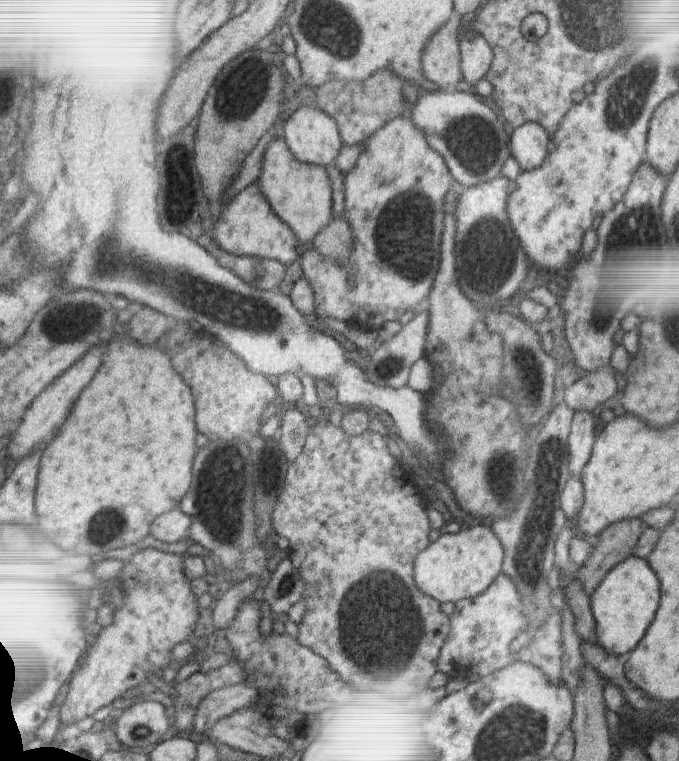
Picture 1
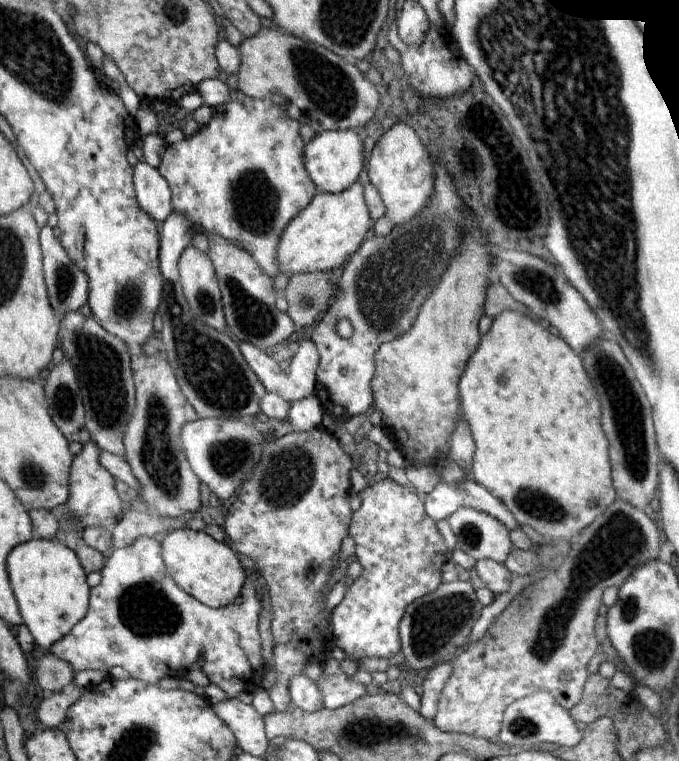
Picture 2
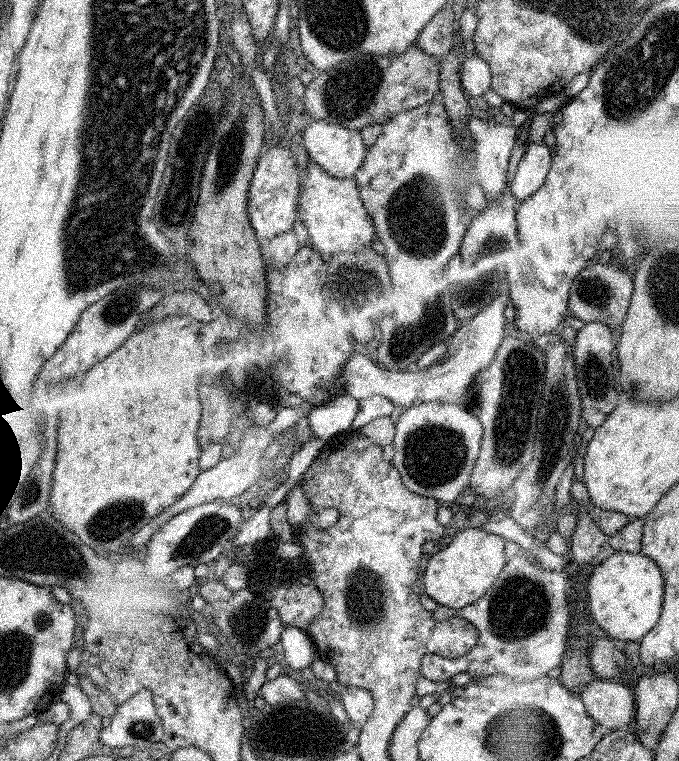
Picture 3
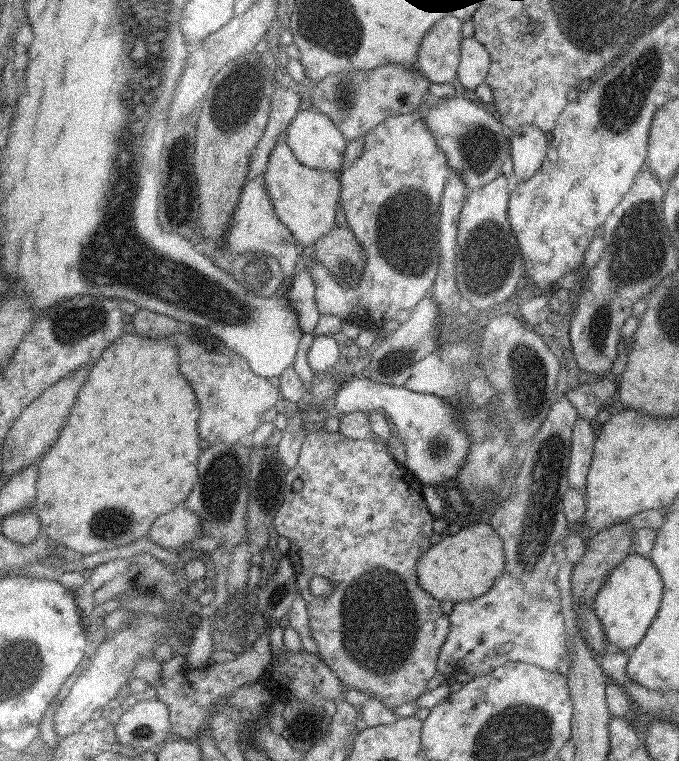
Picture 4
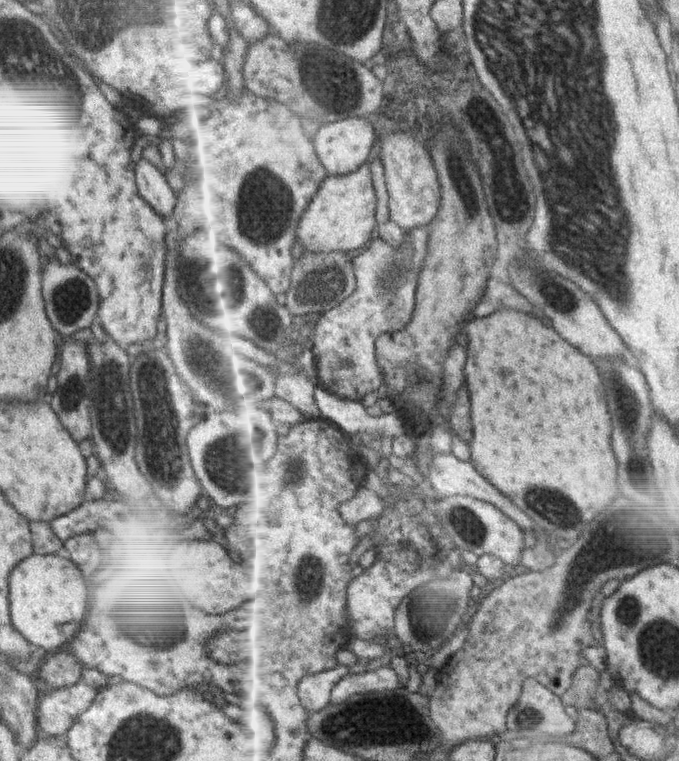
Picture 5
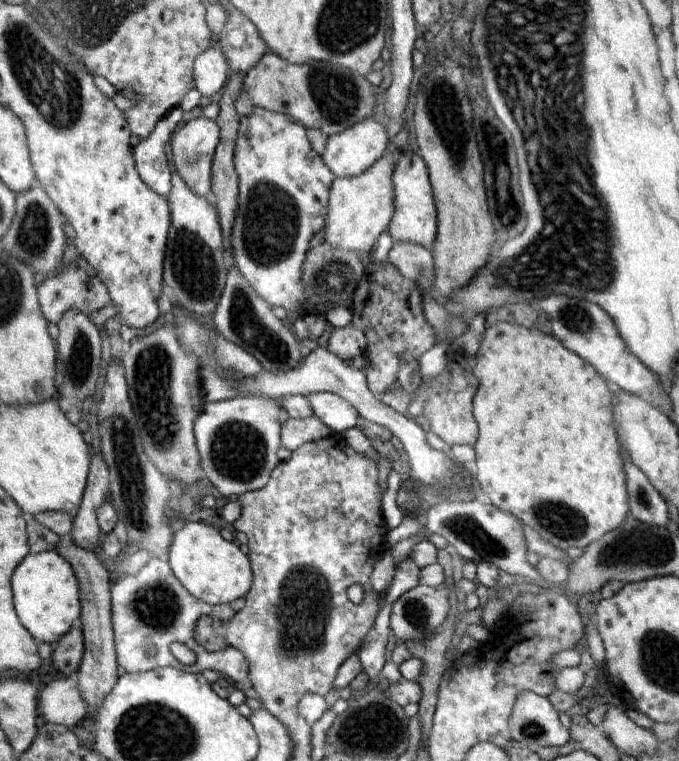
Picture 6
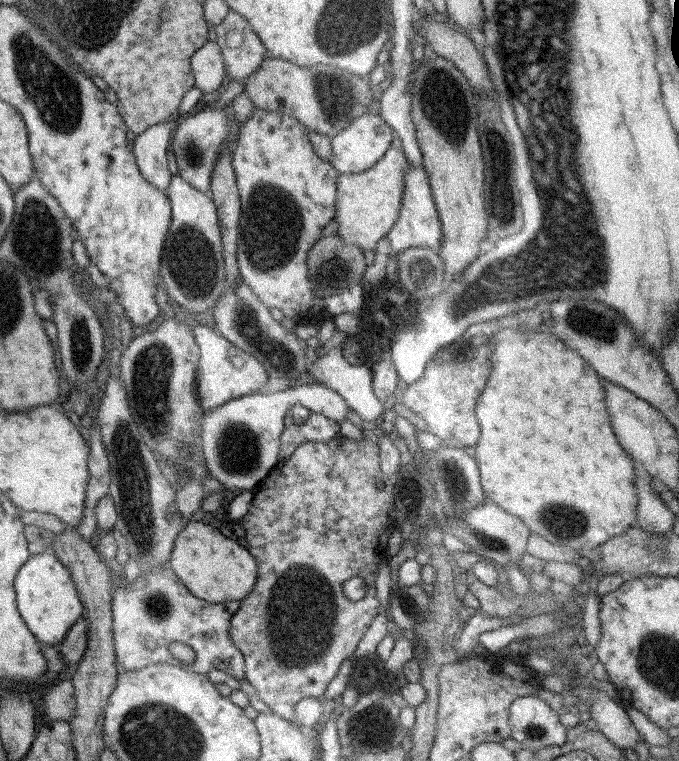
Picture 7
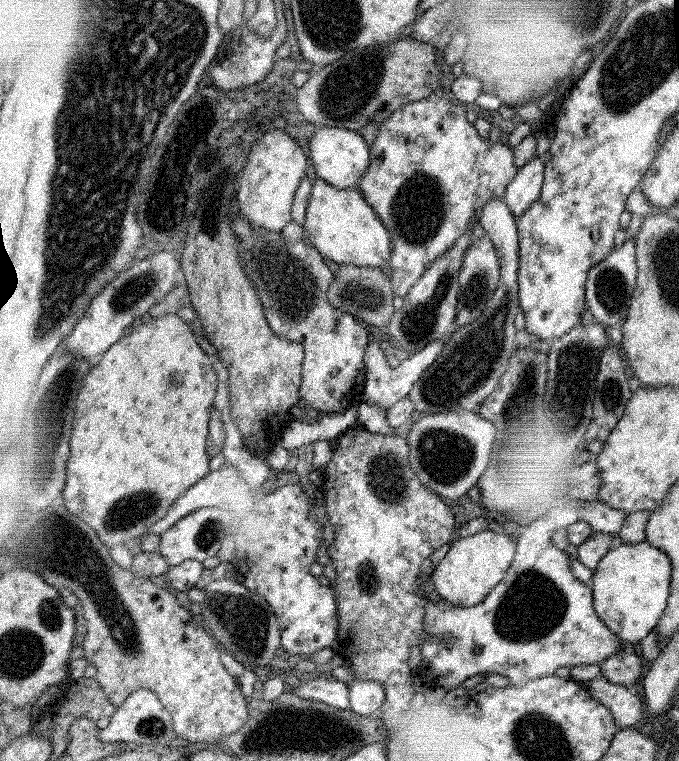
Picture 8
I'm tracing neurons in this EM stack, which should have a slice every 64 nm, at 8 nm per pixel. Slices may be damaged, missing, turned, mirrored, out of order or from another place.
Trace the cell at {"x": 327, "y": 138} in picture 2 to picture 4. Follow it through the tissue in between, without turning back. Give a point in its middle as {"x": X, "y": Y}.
{"x": 316, "y": 143}

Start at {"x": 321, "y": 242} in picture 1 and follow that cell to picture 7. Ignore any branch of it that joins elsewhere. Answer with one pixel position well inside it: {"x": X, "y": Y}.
{"x": 333, "y": 267}

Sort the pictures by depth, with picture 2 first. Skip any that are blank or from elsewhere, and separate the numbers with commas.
2, 8, 5, 3, 6, 7, 4, 1

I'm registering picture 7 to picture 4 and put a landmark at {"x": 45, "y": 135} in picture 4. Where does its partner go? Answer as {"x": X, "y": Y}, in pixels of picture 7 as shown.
{"x": 633, "y": 135}

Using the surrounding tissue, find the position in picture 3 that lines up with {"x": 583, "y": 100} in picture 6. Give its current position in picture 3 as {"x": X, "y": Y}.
{"x": 101, "y": 98}

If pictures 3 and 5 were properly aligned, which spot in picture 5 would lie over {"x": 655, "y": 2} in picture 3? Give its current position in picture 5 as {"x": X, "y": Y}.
{"x": 29, "y": 12}

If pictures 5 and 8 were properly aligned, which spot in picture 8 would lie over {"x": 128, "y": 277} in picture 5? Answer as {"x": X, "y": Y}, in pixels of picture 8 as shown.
{"x": 550, "y": 269}

